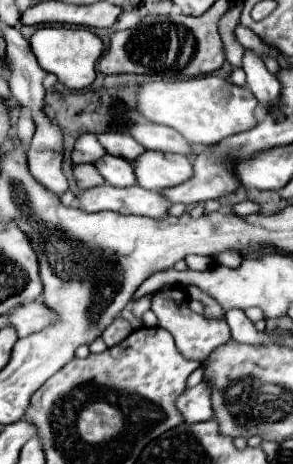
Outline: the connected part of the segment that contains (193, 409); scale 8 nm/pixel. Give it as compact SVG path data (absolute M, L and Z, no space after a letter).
M201 381L199 385L187 389L177 399L177 407L183 413L185 421L209 421L215 417L209 387L211 387L209 381Z

